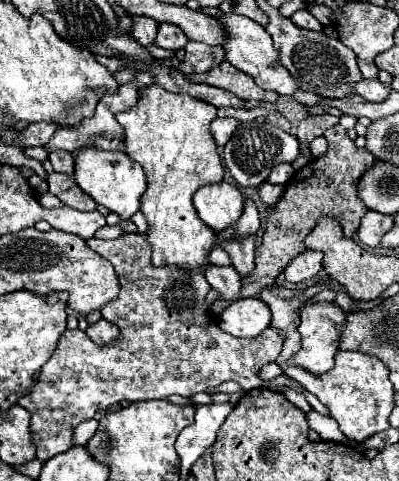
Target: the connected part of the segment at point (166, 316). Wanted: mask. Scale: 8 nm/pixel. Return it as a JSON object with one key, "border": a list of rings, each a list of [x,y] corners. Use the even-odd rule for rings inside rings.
{"border":[[[122,233],[118,239],[114,241],[100,241],[100,239],[88,239],[88,247],[92,251],[96,251],[98,255],[102,255],[104,259],[108,259],[114,269],[116,269],[116,275],[118,275],[118,281],[120,281],[120,293],[118,297],[112,301],[112,303],[106,303],[104,308],[100,311],[103,318],[115,324],[120,329],[120,335],[118,339],[112,343],[112,345],[96,345],[92,339],[88,339],[86,333],[82,333],[80,329],[74,329],[74,331],[64,331],[64,335],[60,337],[60,343],[58,343],[58,349],[54,351],[52,359],[40,369],[40,377],[38,377],[38,383],[32,387],[32,391],[24,397],[20,397],[18,405],[22,405],[24,409],[30,411],[32,415],[32,421],[30,421],[30,429],[32,429],[32,443],[36,447],[36,459],[40,461],[48,461],[50,457],[54,457],[56,453],[62,453],[62,451],[68,451],[72,447],[72,441],[74,441],[74,429],[78,423],[82,421],[88,421],[94,417],[94,413],[98,409],[108,409],[110,405],[114,403],[120,403],[122,399],[126,401],[146,401],[146,399],[166,399],[170,395],[180,395],[180,397],[192,397],[196,393],[208,393],[210,389],[222,385],[224,381],[236,381],[240,383],[246,391],[250,389],[256,389],[256,387],[262,387],[262,379],[258,377],[262,365],[266,363],[272,363],[276,361],[276,357],[280,355],[282,351],[282,343],[284,339],[280,337],[280,333],[272,327],[264,329],[258,337],[254,339],[240,339],[240,337],[232,337],[228,333],[224,333],[220,327],[218,327],[218,321],[208,313],[208,307],[206,307],[206,295],[208,291],[212,289],[204,277],[202,271],[180,271],[180,267],[154,267],[152,261],[150,261],[150,247],[148,247],[148,239],[144,233]]]}

